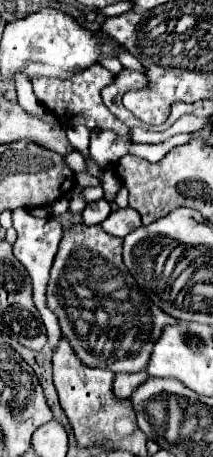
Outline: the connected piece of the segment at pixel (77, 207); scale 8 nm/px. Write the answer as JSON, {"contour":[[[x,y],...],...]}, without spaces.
{"contour":[[[75,186],[73,194],[71,194],[71,212],[83,212],[87,206],[85,198],[83,198],[83,188]]]}

